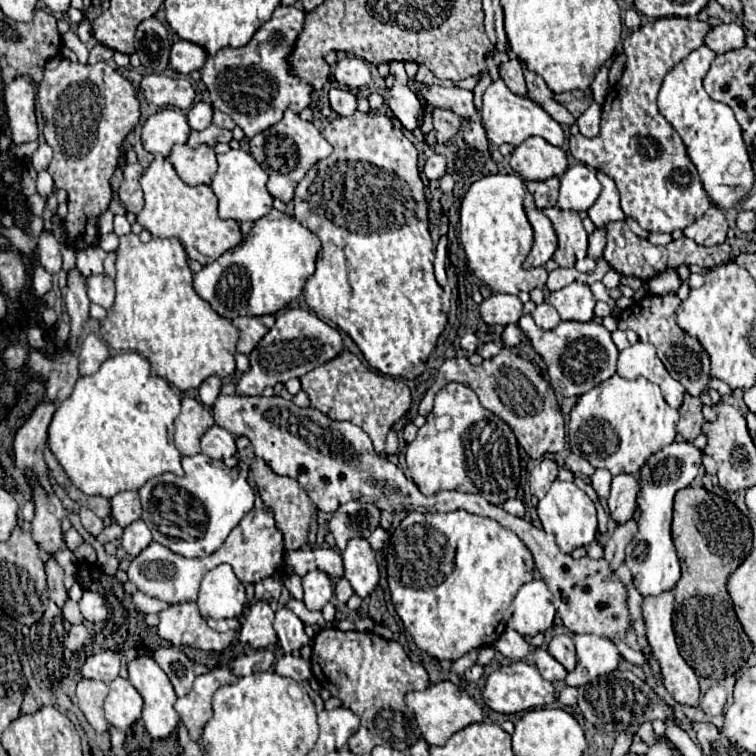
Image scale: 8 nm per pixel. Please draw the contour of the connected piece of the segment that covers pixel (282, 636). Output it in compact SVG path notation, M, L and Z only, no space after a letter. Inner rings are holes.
M281 608L275 612L275 632L285 654L297 654L311 642L303 630L303 622L289 608Z

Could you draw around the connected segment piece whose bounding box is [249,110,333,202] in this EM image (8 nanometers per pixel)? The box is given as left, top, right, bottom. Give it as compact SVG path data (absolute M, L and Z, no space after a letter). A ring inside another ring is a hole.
M291 110L285 112L283 120L277 126L271 126L265 132L259 132L257 136L253 136L249 142L249 148L251 148L251 156L259 162L259 166L269 176L269 182L267 182L269 194L273 198L279 198L281 202L293 200L295 186L307 174L307 170L333 152L333 146L319 134L319 130L311 122L301 120Z

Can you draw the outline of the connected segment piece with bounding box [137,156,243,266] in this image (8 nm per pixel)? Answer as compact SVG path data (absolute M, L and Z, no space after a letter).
M155 156L141 178L141 188L145 192L145 206L137 214L137 222L155 238L179 238L191 260L197 260L203 266L211 264L223 252L235 248L243 240L235 220L221 220L217 216L215 192L209 186L187 186L167 158Z

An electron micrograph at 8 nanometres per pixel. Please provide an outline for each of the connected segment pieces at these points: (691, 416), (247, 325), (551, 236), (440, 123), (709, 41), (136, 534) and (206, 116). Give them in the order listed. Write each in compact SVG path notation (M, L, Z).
M685 394L685 400L679 408L679 424L677 424L677 432L687 440L693 442L699 434L701 434L701 426L705 422L703 414L701 414L701 400L695 396Z
M239 316L233 320L233 324L239 328L239 342L237 342L237 352L247 354L259 344L261 336L269 332L275 324L275 316Z
M527 210L527 218L529 218L533 232L535 232L535 244L533 244L527 260L523 262L523 268L545 266L547 260L557 250L557 236L555 236L553 224L541 210Z
M441 108L433 110L433 126L435 126L435 138L439 144L447 142L457 134L461 126L462 118L455 112L443 112Z
M719 24L705 36L705 46L709 46L715 54L725 54L735 48L745 46L745 32L739 24Z
M137 520L137 522L133 522L131 526L125 528L123 538L121 538L121 546L131 558L135 558L141 550L145 550L151 544L151 540L153 538L151 538L147 524L143 520Z
M195 102L187 112L187 122L193 130L205 130L211 124L213 106L209 102Z

